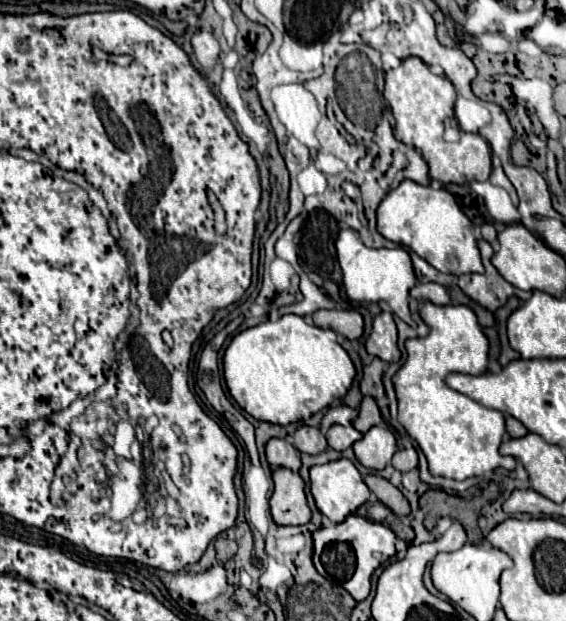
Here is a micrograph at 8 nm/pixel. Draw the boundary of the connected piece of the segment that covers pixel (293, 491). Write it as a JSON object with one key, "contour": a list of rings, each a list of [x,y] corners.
{"contour":[[[278,468],[274,470],[274,492],[270,496],[270,512],[280,526],[302,526],[310,522],[310,508],[306,502],[304,480],[300,474]]]}

